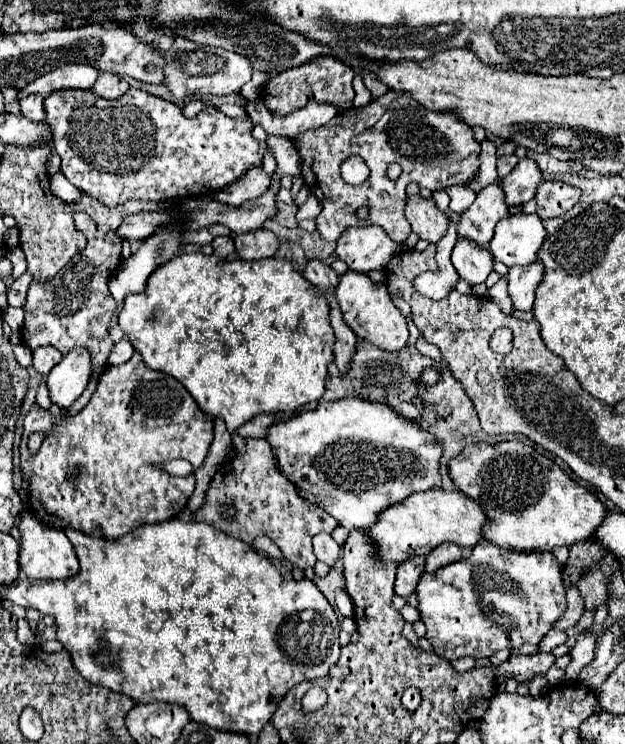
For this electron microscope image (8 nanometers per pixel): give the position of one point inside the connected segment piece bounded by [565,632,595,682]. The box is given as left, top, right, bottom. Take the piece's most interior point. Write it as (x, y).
(582, 654)

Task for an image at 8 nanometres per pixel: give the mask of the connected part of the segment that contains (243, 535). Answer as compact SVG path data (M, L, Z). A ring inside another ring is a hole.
M245 438L245 452L239 456L233 454L223 462L209 484L205 504L195 512L195 520L211 524L243 542L253 542L257 536L269 536L283 556L299 570L315 566L317 558L311 548L313 536L319 532L333 532L339 524L331 514L297 494L295 484L281 474L271 444L265 438ZM213 498L223 498L225 504L231 502L237 508L237 520L229 522L221 516L213 518Z

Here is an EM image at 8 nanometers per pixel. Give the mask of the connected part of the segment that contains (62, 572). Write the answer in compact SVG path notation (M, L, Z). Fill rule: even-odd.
M29 512L21 514L21 524L19 524L19 532L21 532L21 552L19 552L19 566L21 572L29 578L29 580L53 580L53 578L67 578L77 574L75 570L79 570L79 562L75 556L75 550L71 546L71 542L67 540L65 532L61 530L53 530L49 526L43 526L35 516L31 516Z

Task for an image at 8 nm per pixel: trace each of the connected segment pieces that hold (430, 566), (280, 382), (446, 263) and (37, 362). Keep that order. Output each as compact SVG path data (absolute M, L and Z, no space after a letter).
M453 542L439 544L435 550L431 550L427 554L425 572L435 572L441 566L447 566L447 564L459 562L459 560L467 560L469 556L471 556L471 550L469 548L461 548L461 546L453 544Z
M195 252L195 254L179 254L173 260L169 260L167 264L159 266L147 280L145 292L143 294L129 294L125 298L125 306L119 314L119 326L121 330L129 336L131 344L135 346L135 350L141 352L143 362L151 368L151 370L159 370L159 372L167 372L173 378L177 378L195 398L195 402L199 404L199 408L213 416L213 418L223 418L227 424L227 430L233 434L237 426L245 424L247 420L259 416L259 414L275 414L275 412L293 412L295 408L319 400L325 392L325 378L327 378L327 370L329 364L335 360L333 356L333 342L335 342L335 334L331 330L329 324L329 304L323 298L321 290L315 288L311 282L307 282L297 270L293 270L291 262L285 258L267 258L267 260L217 260L213 254L207 256L203 252Z
M449 216L449 228L447 234L437 242L437 254L435 254L435 262L439 266L439 272L427 272L425 278L417 278L415 280L415 290L421 292L427 298L433 300L441 300L449 294L451 288L455 288L457 282L457 272L451 264L451 250L457 242L457 234L455 234L455 218Z
M41 346L39 350L33 350L33 368L41 374L47 376L51 372L51 368L61 360L63 356L59 354L59 350L51 348L51 346Z

